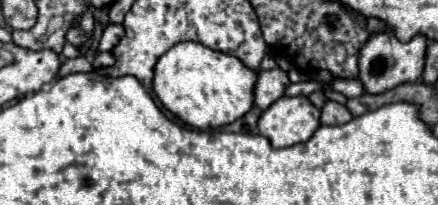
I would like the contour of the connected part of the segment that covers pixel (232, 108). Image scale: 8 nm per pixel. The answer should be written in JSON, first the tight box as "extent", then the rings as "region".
{"extent":[154,41,256,129],"region":[[[180,41],[172,49],[168,49],[154,67],[154,93],[170,109],[178,115],[184,123],[196,129],[218,129],[224,127],[240,117],[244,117],[254,105],[254,85],[256,85],[256,71],[246,67],[236,55],[214,51],[198,41]]]}

